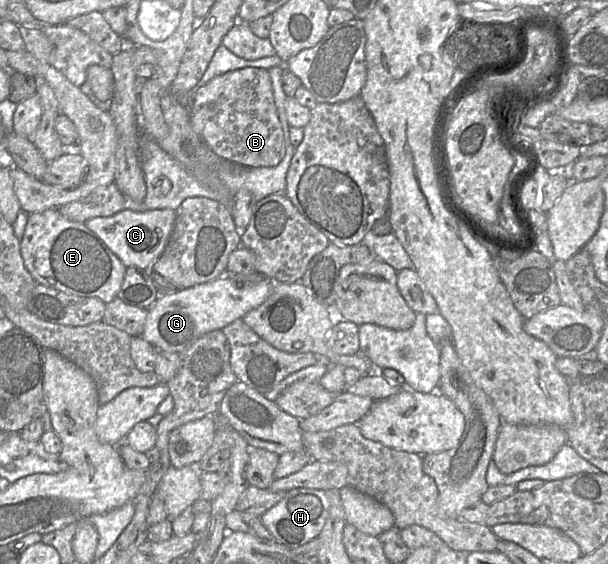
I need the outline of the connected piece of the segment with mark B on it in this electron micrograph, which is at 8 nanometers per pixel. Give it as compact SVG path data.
M244 67L212 78L196 90L189 118L192 129L221 158L242 166L272 167L284 157L283 130L267 69Z

